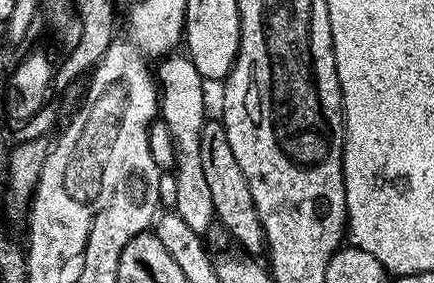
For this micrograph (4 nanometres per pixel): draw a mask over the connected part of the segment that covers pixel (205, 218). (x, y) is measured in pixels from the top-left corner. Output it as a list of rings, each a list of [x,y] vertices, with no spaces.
[[[177,56],[162,57],[155,66],[155,78],[159,83],[159,118],[165,122],[174,148],[177,183],[176,201],[173,210],[187,224],[187,228],[191,228],[199,235],[204,235],[206,233],[205,229],[211,224],[214,225],[215,222],[213,205],[211,204],[211,191],[207,185],[207,179],[203,177],[203,159],[199,156],[199,136],[203,124],[207,120],[207,114],[205,114],[205,86],[207,86],[207,82],[206,79],[202,78],[201,73],[197,71],[195,64],[188,56],[173,57]]]

